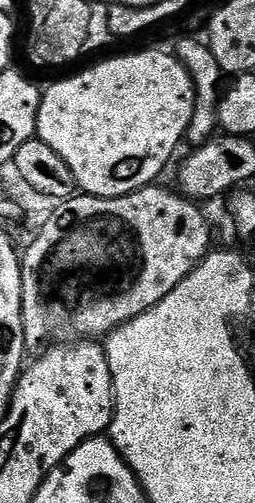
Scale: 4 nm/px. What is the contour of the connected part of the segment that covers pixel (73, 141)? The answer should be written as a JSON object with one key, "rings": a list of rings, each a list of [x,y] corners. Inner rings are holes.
{"rings":[[[148,49],[145,53],[128,53],[125,57],[112,57],[109,61],[104,61],[101,65],[86,70],[85,73],[76,73],[73,77],[66,78],[65,81],[54,82],[49,89],[45,88],[40,98],[36,137],[42,143],[46,143],[46,147],[50,147],[54,151],[58,151],[58,155],[62,155],[66,167],[70,167],[70,171],[74,173],[76,188],[81,194],[89,197],[121,197],[127,193],[144,189],[159,178],[156,176],[167,167],[168,160],[175,155],[176,148],[180,145],[180,140],[181,143],[185,140],[195,106],[196,92],[192,86],[190,75],[184,64],[180,62],[179,56],[172,54],[171,57],[170,54],[163,53],[160,49]]]}

